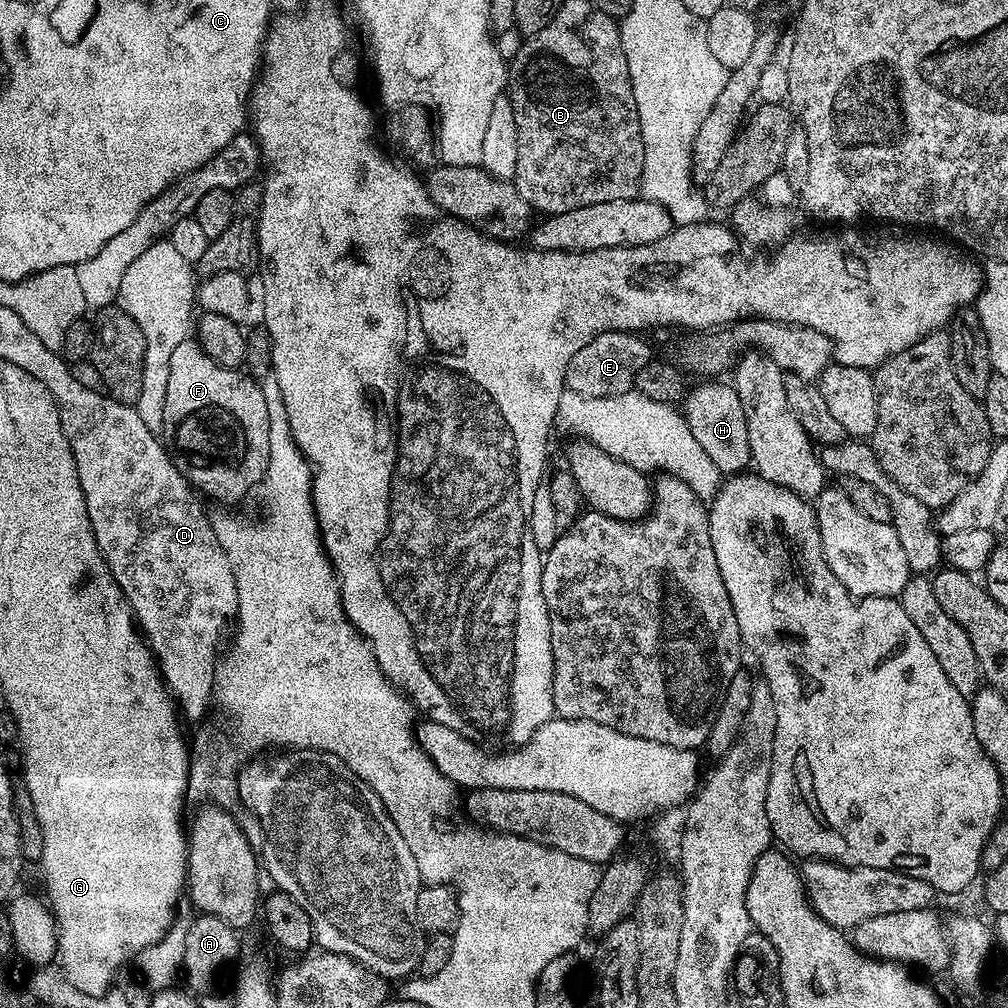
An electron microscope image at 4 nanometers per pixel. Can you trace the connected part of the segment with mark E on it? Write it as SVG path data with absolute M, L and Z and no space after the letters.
M607 331L606 334L598 334L594 342L586 342L586 346L582 346L582 350L570 358L564 379L567 391L590 398L615 397L631 391L635 387L638 372L654 356L651 348L640 338L635 333Z

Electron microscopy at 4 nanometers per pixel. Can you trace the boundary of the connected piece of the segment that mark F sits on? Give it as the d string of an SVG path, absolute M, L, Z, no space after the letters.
M195 339L182 341L170 359L162 436L170 449L172 464L201 497L209 496L220 506L232 506L228 504L246 499L248 491L263 481L270 458L270 415L261 385L243 371L214 362Z

